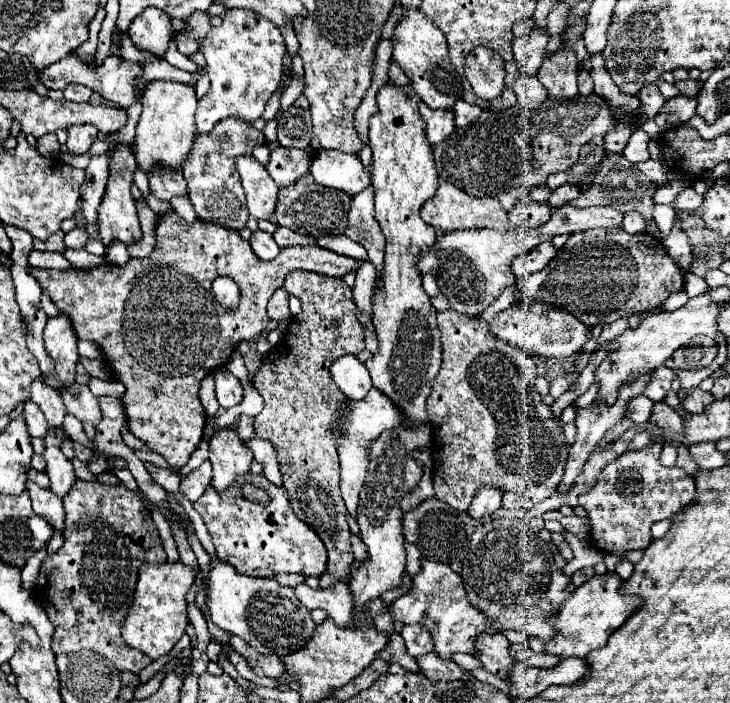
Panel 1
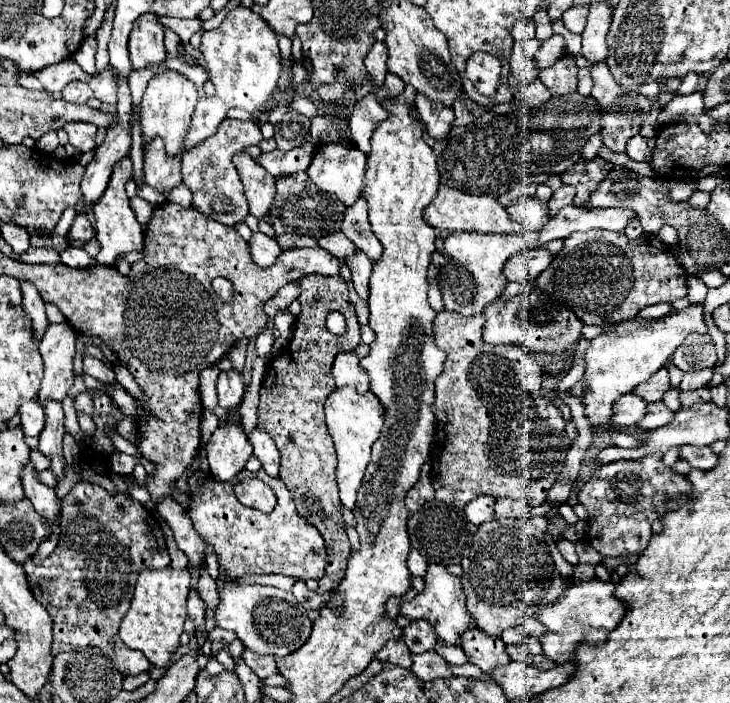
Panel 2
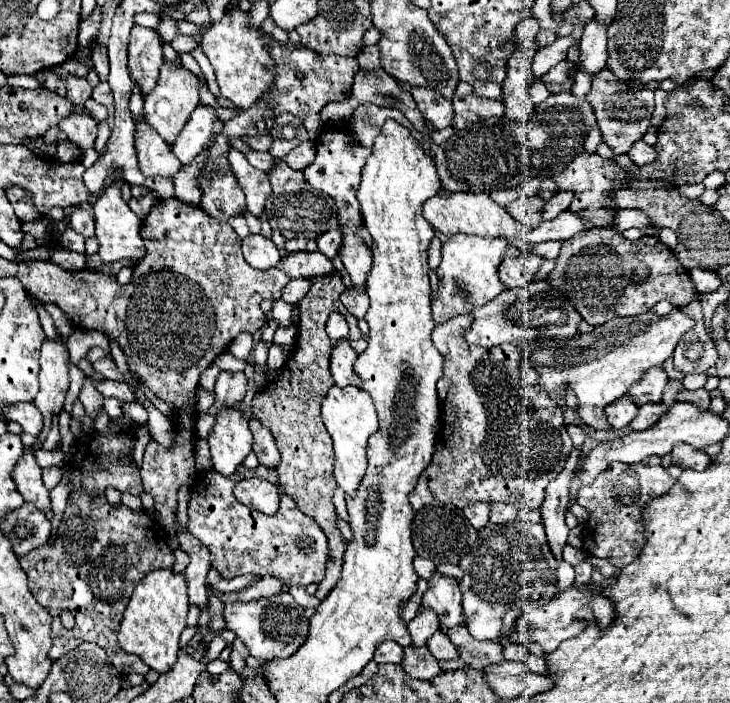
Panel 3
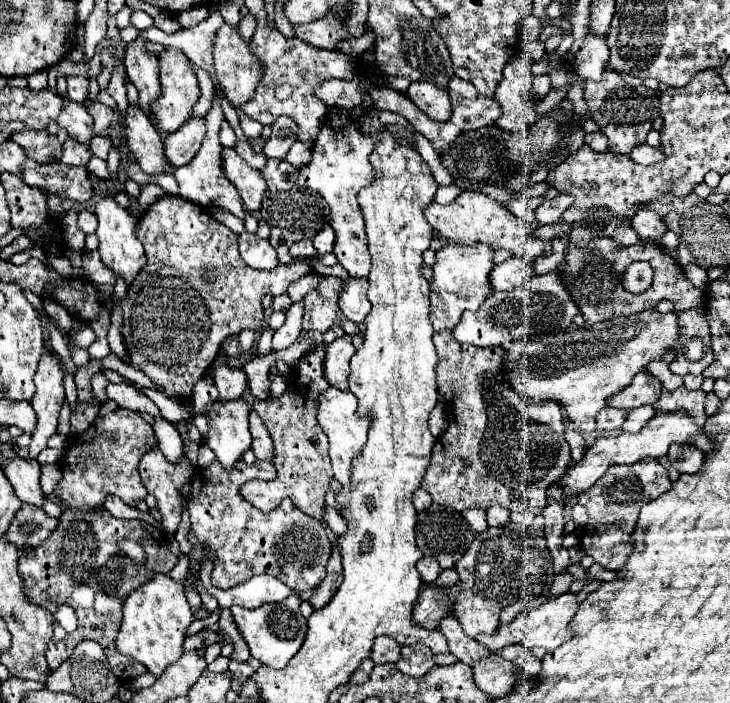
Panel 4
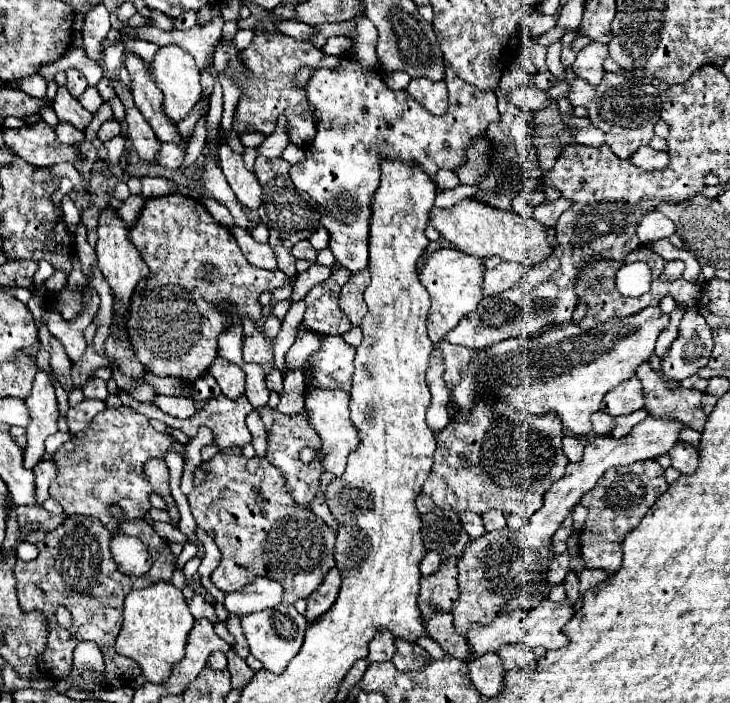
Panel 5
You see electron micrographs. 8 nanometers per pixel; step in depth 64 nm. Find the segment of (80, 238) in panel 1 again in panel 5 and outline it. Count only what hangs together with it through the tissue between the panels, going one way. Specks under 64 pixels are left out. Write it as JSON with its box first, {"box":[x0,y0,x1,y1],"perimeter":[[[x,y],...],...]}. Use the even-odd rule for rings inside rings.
{"box":[82,204,102,230],"perimeter":[[[96,204],[88,206],[88,208],[82,212],[82,222],[86,224],[86,228],[88,228],[88,230],[96,230],[98,220],[100,220],[100,214],[102,214],[102,208],[100,208],[100,206],[96,206]]]}

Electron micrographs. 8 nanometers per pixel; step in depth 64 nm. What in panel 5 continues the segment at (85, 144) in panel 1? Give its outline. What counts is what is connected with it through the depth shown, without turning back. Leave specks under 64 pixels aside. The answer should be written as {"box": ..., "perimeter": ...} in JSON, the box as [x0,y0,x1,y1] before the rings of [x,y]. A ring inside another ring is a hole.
{"box":[52,84,92,130],"perimeter":[[[58,84],[58,92],[54,96],[52,108],[60,122],[70,122],[78,130],[86,130],[86,126],[92,122],[92,114],[68,92],[66,86]]]}

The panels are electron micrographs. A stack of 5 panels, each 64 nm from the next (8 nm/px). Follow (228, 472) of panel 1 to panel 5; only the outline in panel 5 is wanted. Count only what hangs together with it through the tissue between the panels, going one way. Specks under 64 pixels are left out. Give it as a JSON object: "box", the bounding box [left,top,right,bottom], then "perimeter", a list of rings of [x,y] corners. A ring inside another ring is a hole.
{"box":[118,392,252,452],"perimeter":[[[118,392],[118,396],[120,396],[122,404],[126,404],[126,406],[130,406],[130,408],[136,408],[140,414],[144,414],[144,416],[148,416],[148,418],[156,418],[156,420],[166,422],[168,426],[174,426],[174,428],[182,431],[190,439],[197,435],[200,426],[208,426],[208,428],[214,432],[214,444],[218,444],[220,452],[224,452],[224,450],[228,450],[228,448],[232,448],[232,446],[240,446],[240,448],[242,448],[244,444],[250,442],[250,430],[246,428],[246,414],[252,410],[252,406],[250,406],[250,402],[248,402],[246,396],[240,396],[240,398],[236,398],[236,400],[230,400],[230,398],[226,398],[226,396],[220,394],[218,398],[206,400],[204,406],[202,406],[194,416],[184,420],[172,418],[172,416],[164,414],[160,408],[156,408],[156,406],[150,404],[150,402],[146,402],[146,404],[136,402],[136,400],[134,400],[132,396],[128,396],[126,392]]]}

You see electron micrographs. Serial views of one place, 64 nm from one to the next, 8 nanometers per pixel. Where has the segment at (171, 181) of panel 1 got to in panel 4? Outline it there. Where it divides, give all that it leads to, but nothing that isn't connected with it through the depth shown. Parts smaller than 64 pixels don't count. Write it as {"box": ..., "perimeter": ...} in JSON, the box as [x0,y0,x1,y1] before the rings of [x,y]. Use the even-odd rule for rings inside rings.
{"box":[126,106,170,174],"perimeter":[[[138,106],[126,110],[126,140],[136,156],[140,170],[146,174],[162,174],[170,166],[164,160],[164,146],[160,134],[154,130],[150,118]]]}

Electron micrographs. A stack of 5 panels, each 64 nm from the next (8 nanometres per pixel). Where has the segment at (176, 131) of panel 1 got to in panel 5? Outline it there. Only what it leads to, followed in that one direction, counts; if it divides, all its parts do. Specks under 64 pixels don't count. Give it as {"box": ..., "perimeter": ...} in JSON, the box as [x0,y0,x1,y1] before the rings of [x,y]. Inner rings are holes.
{"box":[152,46,202,124],"perimeter":[[[162,46],[154,54],[152,74],[154,74],[156,86],[164,94],[164,112],[166,112],[166,116],[174,124],[178,124],[182,118],[186,118],[190,114],[190,110],[200,100],[200,92],[202,92],[202,88],[200,88],[200,70],[198,70],[192,54],[186,52],[180,46]]]}

